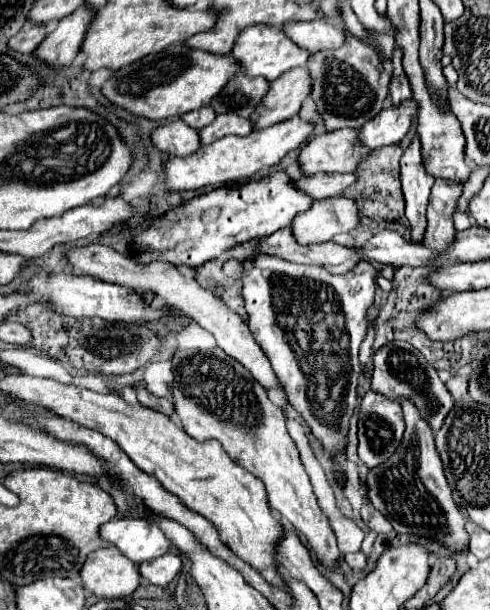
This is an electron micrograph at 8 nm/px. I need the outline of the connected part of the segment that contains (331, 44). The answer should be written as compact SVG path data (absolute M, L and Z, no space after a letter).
M323 19L285 25L283 31L295 45L309 53L317 53L321 49L337 49L337 45L345 43L345 33Z

